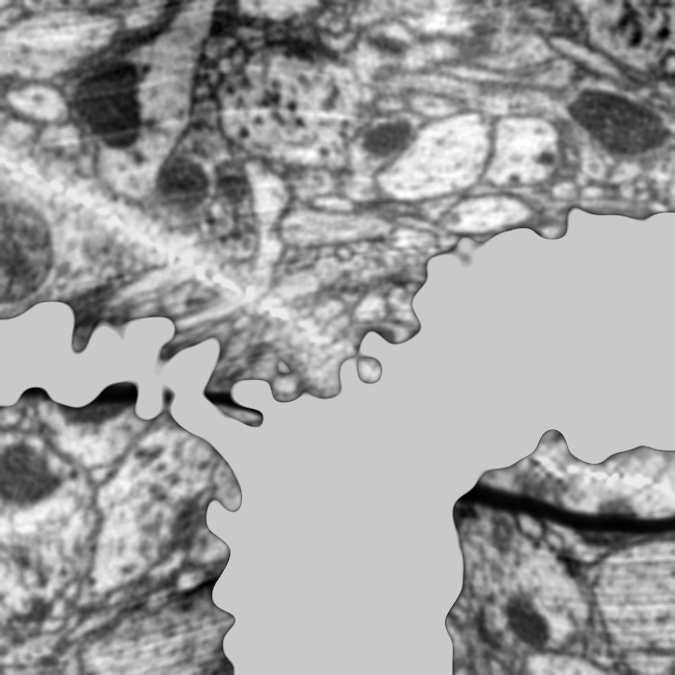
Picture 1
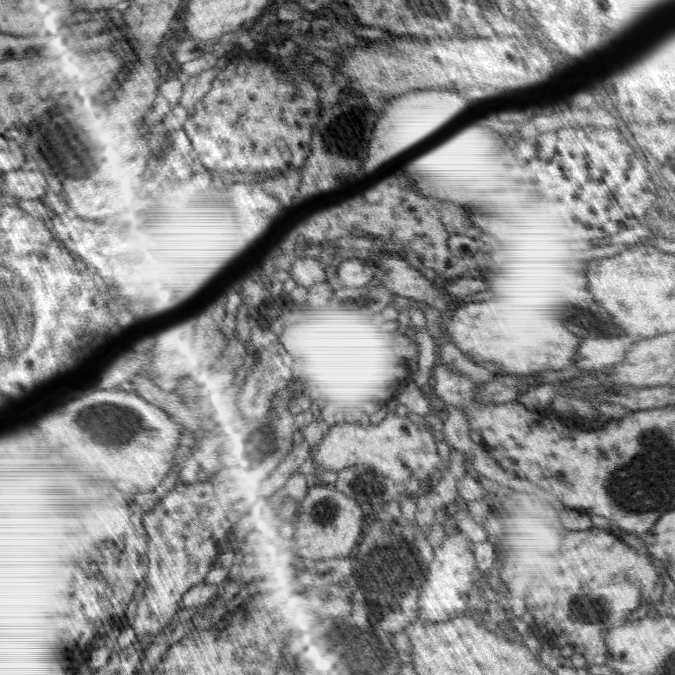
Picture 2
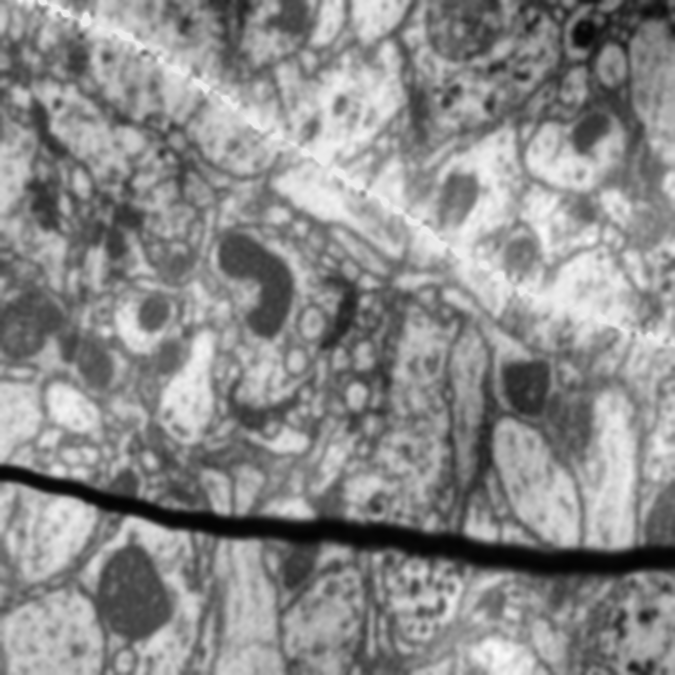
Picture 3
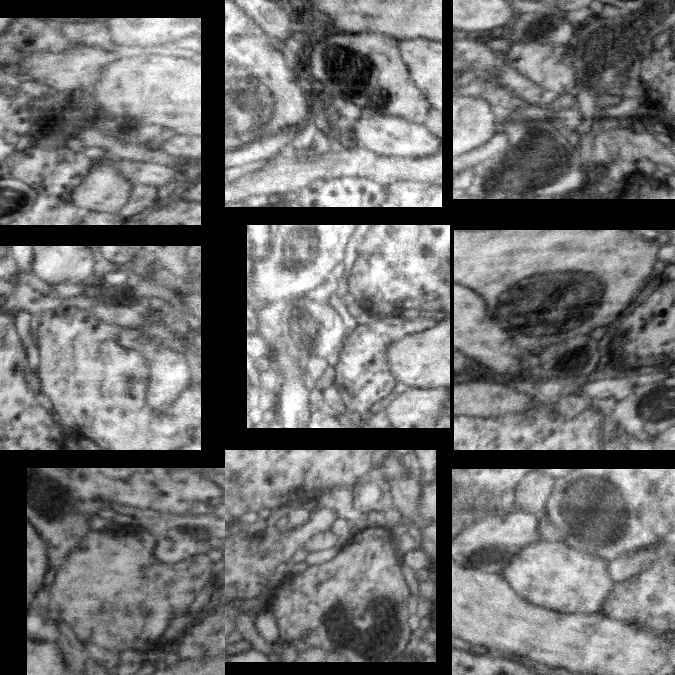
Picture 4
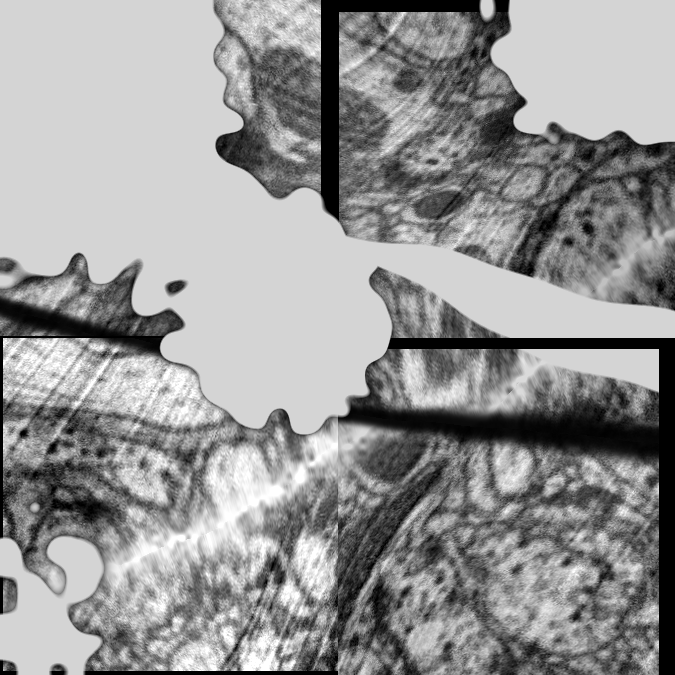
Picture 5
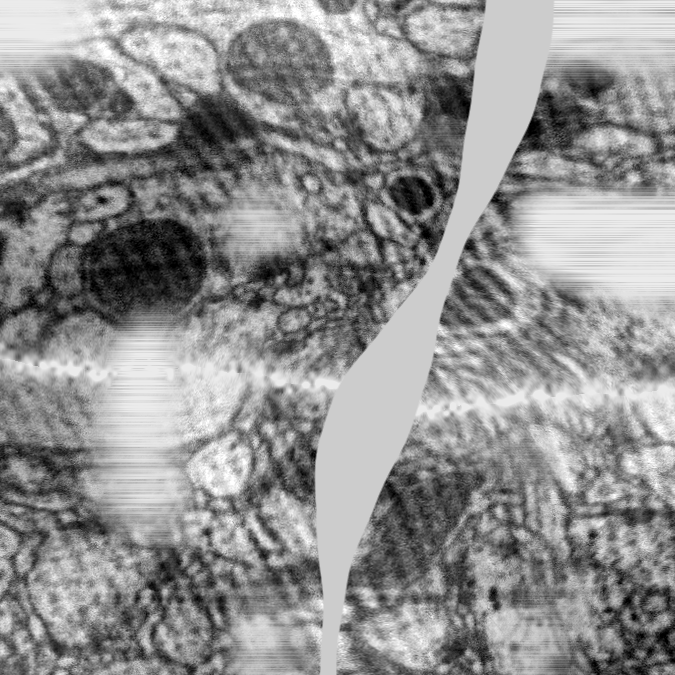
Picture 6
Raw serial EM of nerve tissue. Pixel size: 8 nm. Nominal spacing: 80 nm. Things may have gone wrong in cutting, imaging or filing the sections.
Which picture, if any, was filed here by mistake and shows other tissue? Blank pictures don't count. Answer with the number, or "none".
none

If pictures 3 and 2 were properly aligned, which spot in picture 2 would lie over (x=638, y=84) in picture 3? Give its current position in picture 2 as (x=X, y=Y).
(x=18, y=122)

